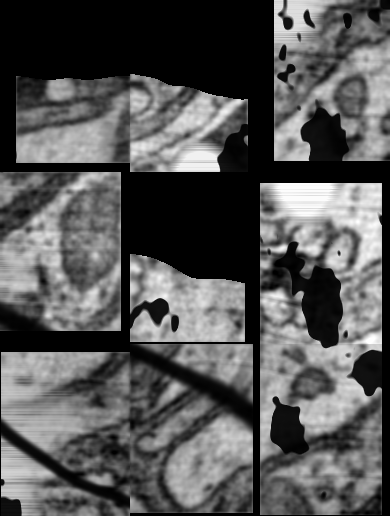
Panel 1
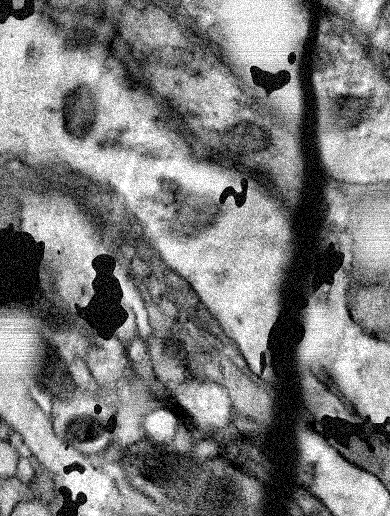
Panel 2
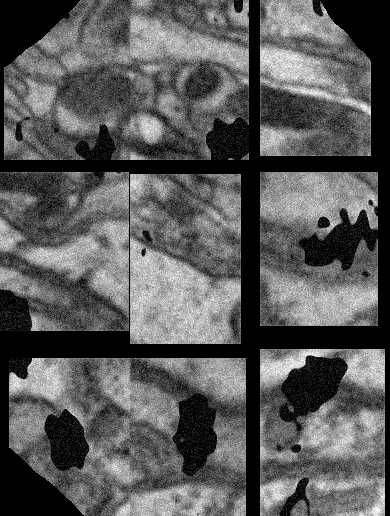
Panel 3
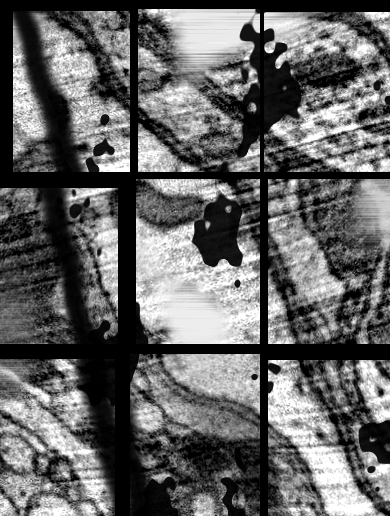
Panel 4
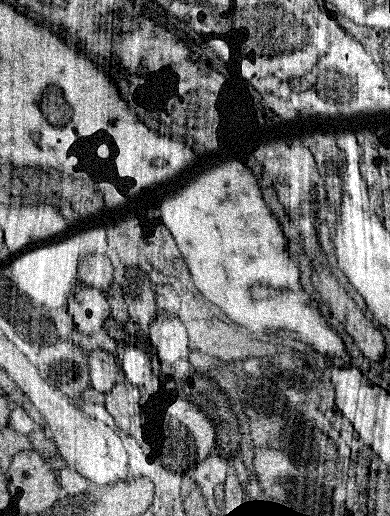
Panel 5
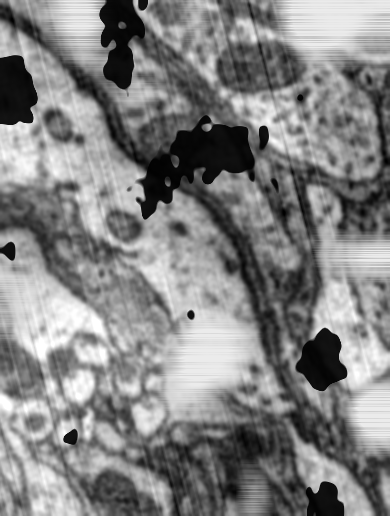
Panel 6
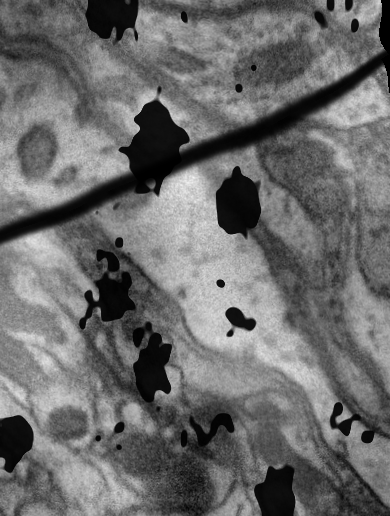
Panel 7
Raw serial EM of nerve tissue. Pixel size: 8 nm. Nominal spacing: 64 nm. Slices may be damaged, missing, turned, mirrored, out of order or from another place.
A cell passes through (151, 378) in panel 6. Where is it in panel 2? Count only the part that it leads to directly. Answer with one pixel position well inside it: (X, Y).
(202, 365)

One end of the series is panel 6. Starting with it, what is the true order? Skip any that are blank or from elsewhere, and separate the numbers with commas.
6, 1, 5, 3, 2, 7, 4

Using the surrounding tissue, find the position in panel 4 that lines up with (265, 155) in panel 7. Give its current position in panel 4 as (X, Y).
(304, 199)

